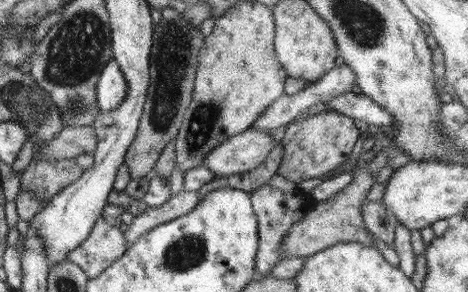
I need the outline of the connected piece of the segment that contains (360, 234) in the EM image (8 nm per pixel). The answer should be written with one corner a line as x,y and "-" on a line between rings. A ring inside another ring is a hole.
368,167
352,171
352,175
353,182
346,189
330,199
316,202
316,207
305,215
286,237
283,237
283,245
281,245
283,258
297,256
307,258
327,247
347,241
359,241
363,245
373,246
373,239
376,237
367,230
361,216
361,209
363,202
367,200
367,193
374,185
375,177
371,177
368,173

